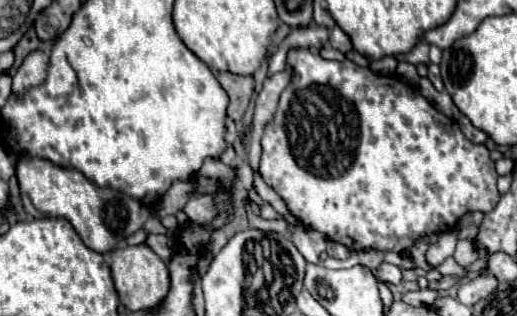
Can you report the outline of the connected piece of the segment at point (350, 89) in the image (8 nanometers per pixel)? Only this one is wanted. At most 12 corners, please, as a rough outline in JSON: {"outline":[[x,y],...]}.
{"outline":[[288,50],[262,180],[402,252],[490,212],[494,160],[416,86]]}

